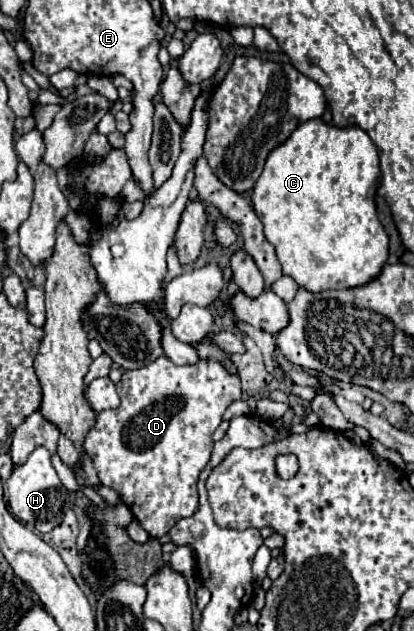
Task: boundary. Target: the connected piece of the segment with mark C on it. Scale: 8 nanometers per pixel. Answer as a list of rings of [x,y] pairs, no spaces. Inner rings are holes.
[[[321,119],[319,121],[307,121],[303,125],[299,125],[299,129],[295,129],[295,133],[279,147],[275,149],[275,153],[271,153],[271,157],[267,159],[267,165],[253,189],[253,207],[259,215],[259,219],[265,225],[265,237],[269,239],[269,243],[275,247],[277,257],[281,261],[283,267],[283,275],[289,275],[299,287],[311,291],[311,293],[321,293],[321,291],[331,291],[331,289],[353,289],[353,287],[361,287],[367,285],[369,281],[373,281],[375,277],[379,277],[379,273],[383,271],[385,263],[387,263],[387,233],[383,229],[383,225],[377,219],[377,211],[375,211],[375,189],[379,185],[379,153],[377,147],[373,145],[373,141],[367,137],[365,131],[357,129],[357,127],[349,127],[349,129],[335,129],[331,125],[325,125]]]

